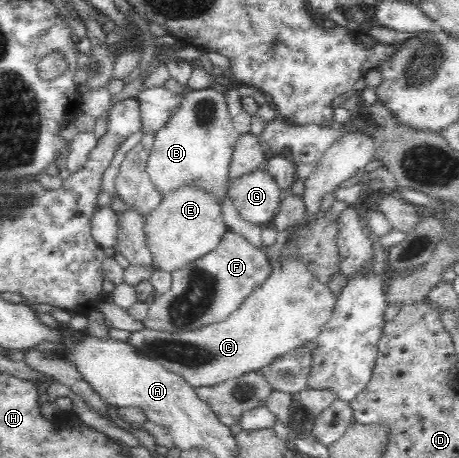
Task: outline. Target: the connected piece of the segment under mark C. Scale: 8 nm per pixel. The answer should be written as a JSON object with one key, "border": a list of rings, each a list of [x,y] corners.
{"border":[[[281,260],[266,283],[225,321],[180,333],[143,328],[130,332],[126,343],[139,355],[184,378],[196,390],[259,371],[278,357],[315,341],[330,320],[336,301],[329,287],[319,283],[306,266],[296,260]]]}

